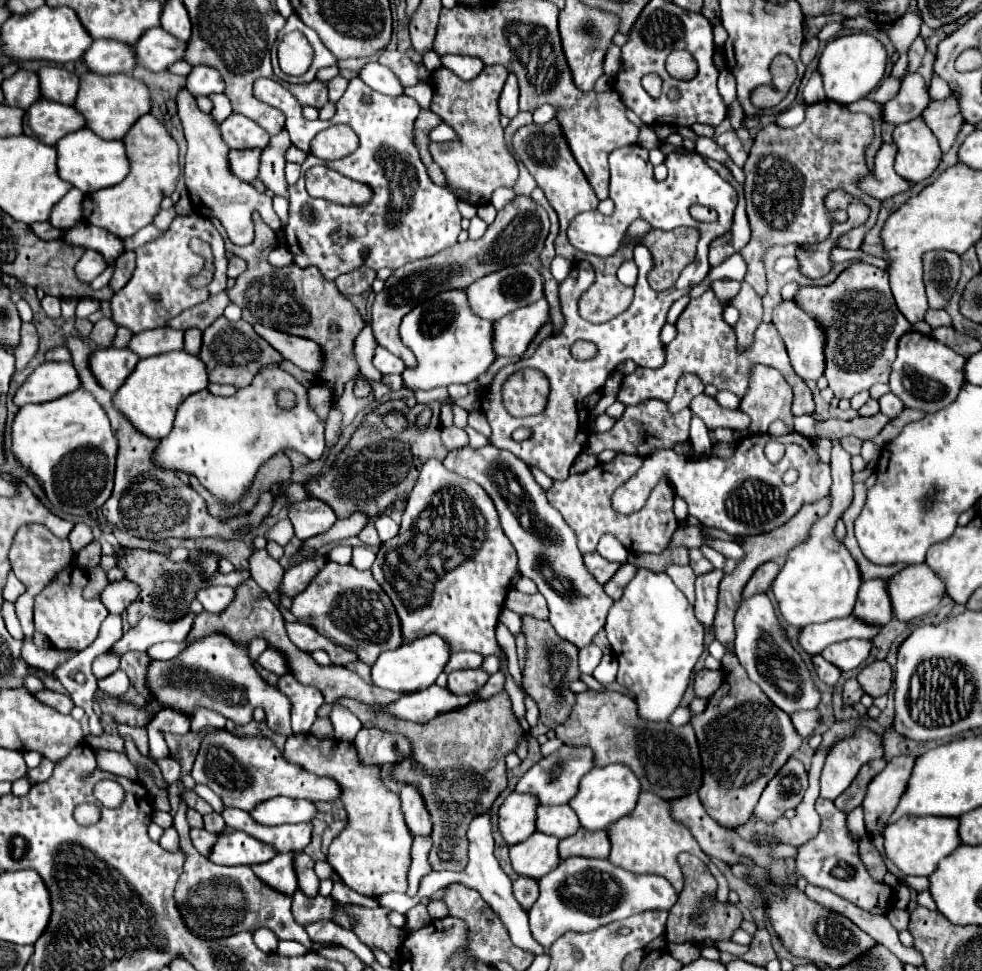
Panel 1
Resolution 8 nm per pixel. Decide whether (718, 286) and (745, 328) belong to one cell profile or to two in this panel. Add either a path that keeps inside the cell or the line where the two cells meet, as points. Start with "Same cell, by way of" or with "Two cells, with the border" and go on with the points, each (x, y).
Two cells, with the border (728, 304), (729, 300), (731, 300), (731, 298), (734, 298), (739, 293), (740, 281)

